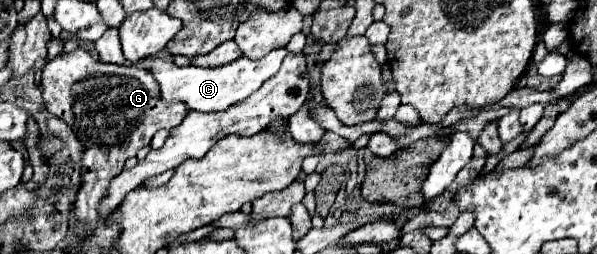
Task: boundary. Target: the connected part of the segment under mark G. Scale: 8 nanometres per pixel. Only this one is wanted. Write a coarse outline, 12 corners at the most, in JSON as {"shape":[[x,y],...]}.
{"shape":[[77,48],[43,68],[47,110],[85,144],[75,232],[125,160],[187,116],[151,72]]}

